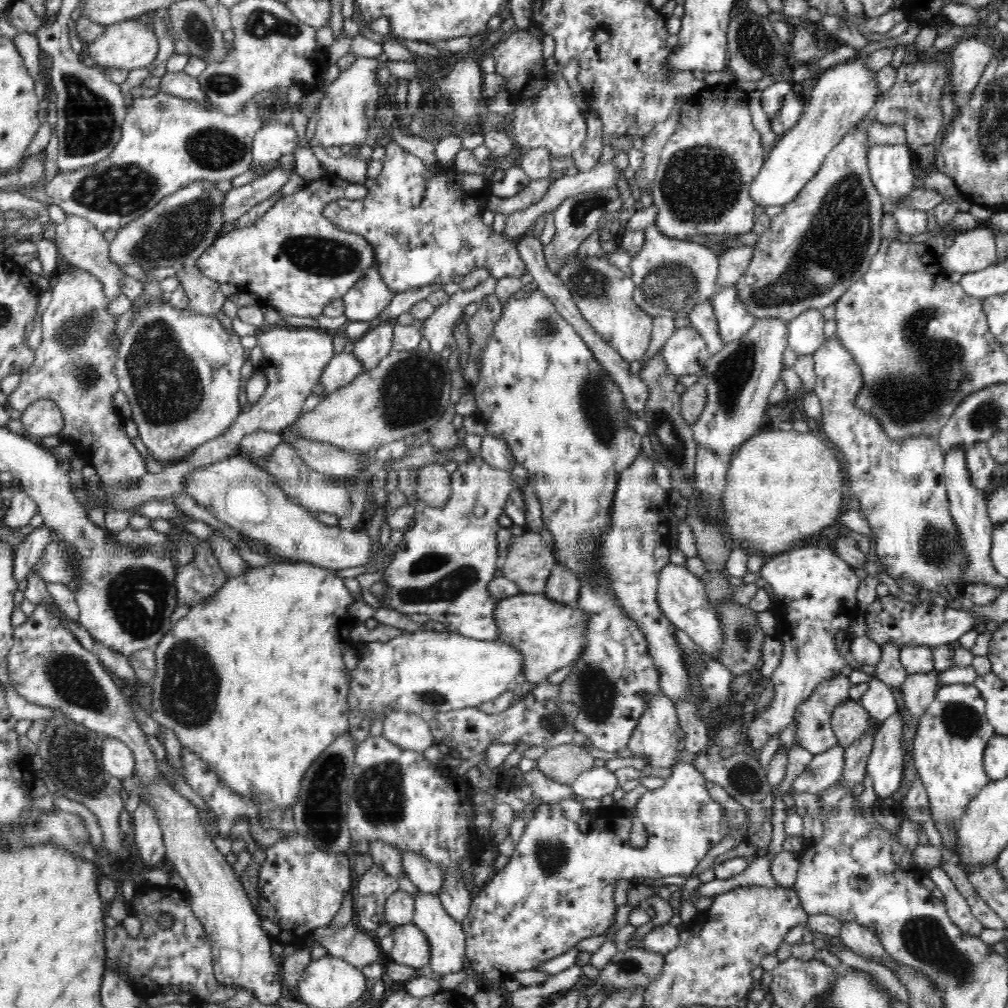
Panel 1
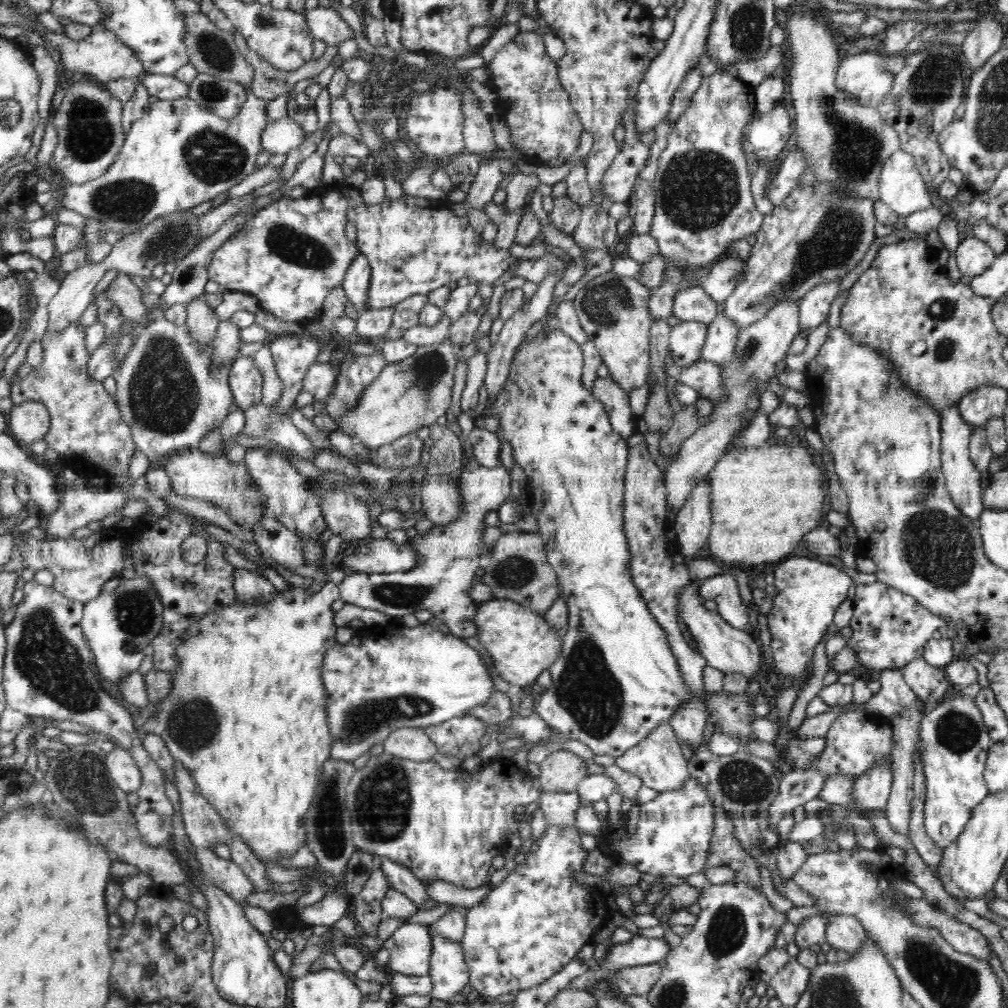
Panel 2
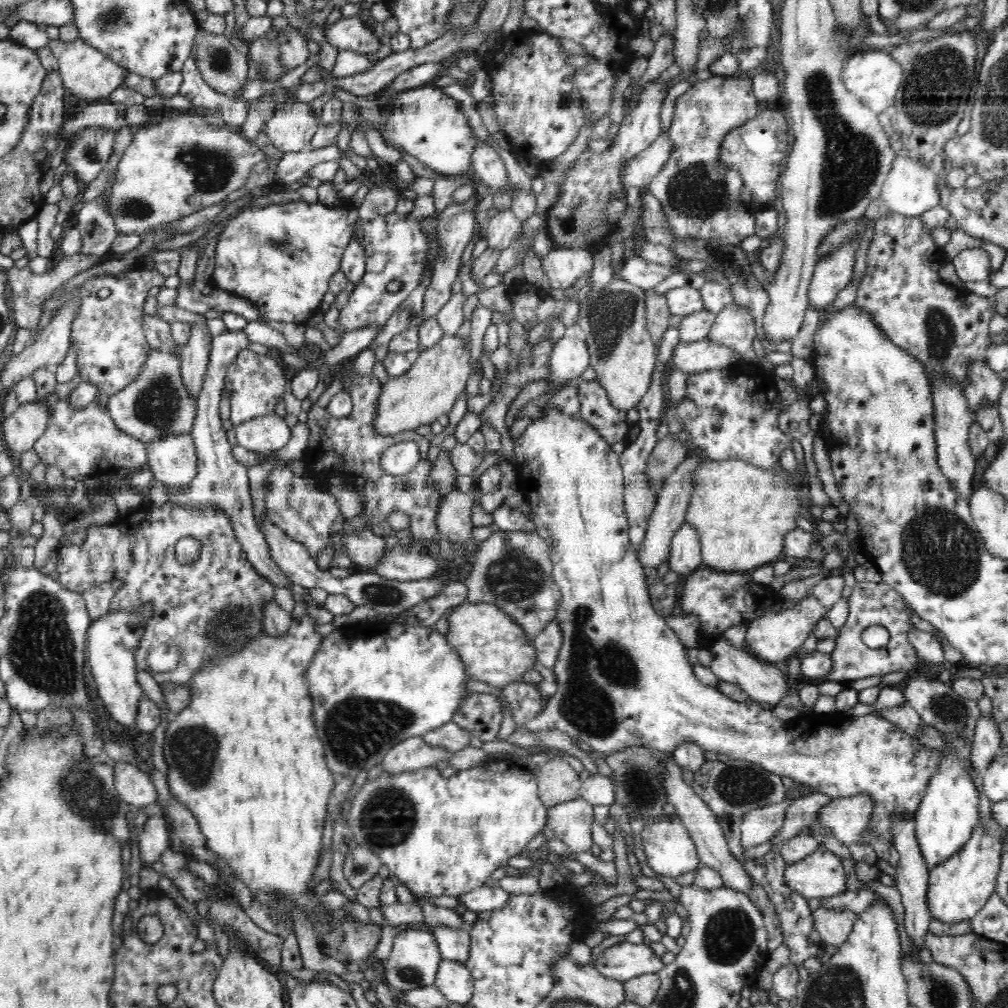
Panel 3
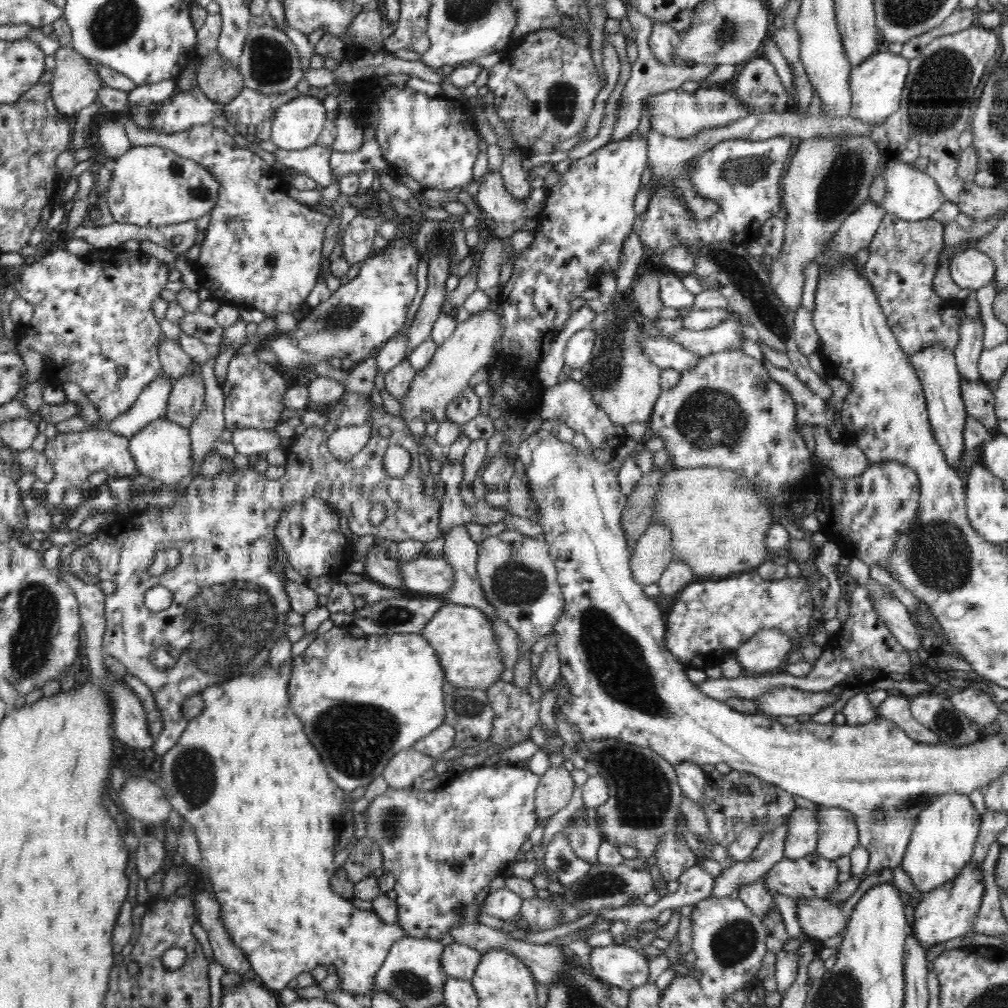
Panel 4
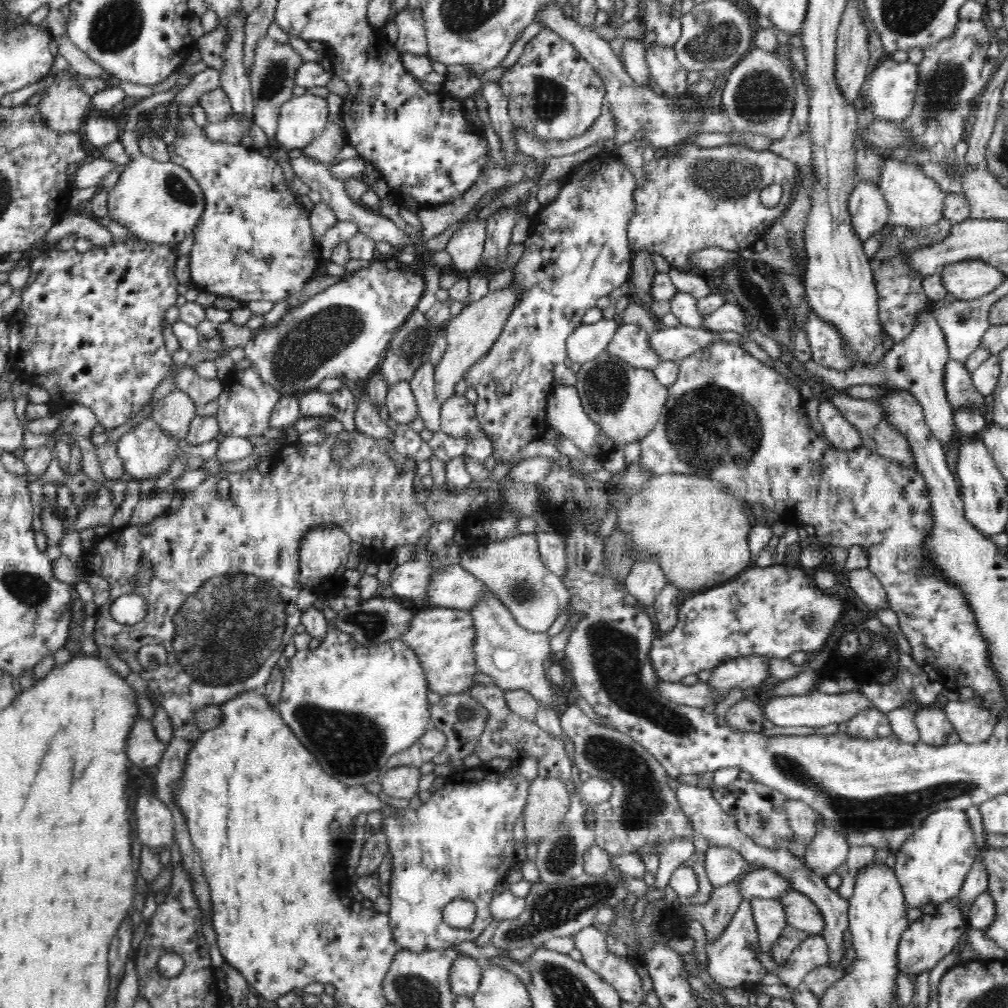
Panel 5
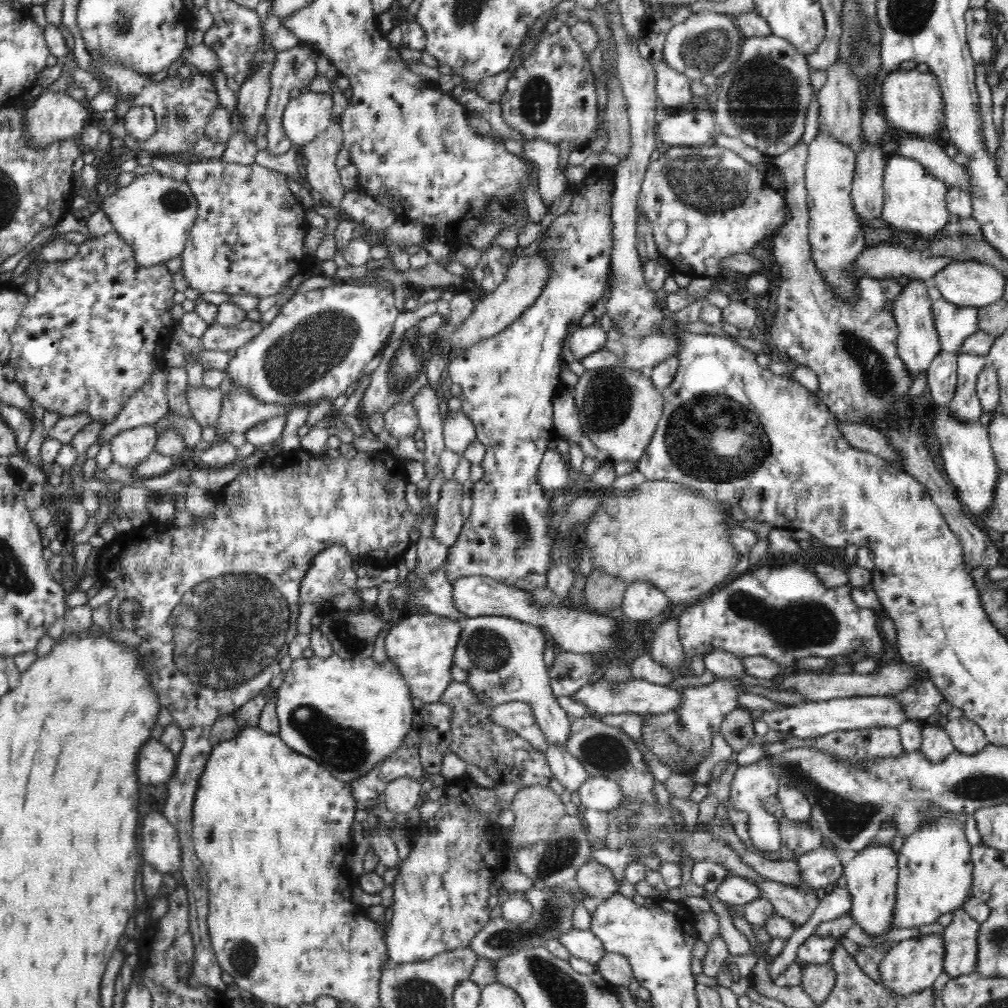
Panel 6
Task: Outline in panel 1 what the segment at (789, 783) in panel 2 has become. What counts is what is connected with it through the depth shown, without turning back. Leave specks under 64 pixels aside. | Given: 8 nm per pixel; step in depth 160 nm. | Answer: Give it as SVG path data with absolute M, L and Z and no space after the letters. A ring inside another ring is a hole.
M839 744L822 754L814 755L805 770L794 780L787 793L802 792L818 795L841 777L845 749Z

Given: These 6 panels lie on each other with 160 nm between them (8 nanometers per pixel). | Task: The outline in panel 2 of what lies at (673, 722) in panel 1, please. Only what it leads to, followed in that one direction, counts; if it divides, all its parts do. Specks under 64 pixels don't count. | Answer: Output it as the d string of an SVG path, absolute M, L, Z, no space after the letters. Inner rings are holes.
M662 722L650 736L646 736L634 748L626 750L615 760L614 765L639 776L644 785L657 790L659 794L666 790L680 790L690 777L688 762L684 759L680 742L668 722L666 724Z

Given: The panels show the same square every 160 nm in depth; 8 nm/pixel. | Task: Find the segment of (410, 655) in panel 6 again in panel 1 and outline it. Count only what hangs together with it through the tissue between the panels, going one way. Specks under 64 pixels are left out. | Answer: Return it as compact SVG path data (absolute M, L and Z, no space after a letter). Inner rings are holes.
M518 594L500 601L493 612L498 627L497 640L519 650L523 656L522 672L526 682L538 683L549 674L570 666L585 647L583 632L588 617L577 604L560 605L540 594Z

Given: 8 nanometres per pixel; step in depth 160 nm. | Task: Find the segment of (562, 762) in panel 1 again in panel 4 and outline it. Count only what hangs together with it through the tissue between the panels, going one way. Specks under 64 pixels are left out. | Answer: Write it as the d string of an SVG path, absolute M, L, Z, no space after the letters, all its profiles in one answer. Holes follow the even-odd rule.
M562 766L549 768L540 777L535 801L538 825L544 826L549 818L570 803L574 787L571 772Z

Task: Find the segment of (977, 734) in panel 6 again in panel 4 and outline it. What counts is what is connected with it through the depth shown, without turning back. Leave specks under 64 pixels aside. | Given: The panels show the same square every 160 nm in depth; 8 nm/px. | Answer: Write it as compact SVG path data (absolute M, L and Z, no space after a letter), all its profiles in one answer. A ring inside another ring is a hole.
M966 689L949 697L951 703L968 720L973 720L978 727L981 736L984 736L984 728L996 722L998 718L998 704L988 694L980 689Z

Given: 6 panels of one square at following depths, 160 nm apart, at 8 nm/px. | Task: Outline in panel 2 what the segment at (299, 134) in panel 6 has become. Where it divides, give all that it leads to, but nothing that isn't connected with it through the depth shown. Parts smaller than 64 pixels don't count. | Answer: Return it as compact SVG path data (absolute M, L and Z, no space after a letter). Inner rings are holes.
M291 118L272 121L261 135L261 148L273 154L288 154L304 142L304 130Z

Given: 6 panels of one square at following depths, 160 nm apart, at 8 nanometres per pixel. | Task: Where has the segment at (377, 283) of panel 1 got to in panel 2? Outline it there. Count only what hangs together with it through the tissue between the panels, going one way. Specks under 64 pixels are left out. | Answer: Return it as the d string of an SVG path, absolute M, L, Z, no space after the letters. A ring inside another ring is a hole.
M360 254L350 263L341 284L348 301L352 302L360 315L367 310L367 292L370 279L371 268L368 259Z

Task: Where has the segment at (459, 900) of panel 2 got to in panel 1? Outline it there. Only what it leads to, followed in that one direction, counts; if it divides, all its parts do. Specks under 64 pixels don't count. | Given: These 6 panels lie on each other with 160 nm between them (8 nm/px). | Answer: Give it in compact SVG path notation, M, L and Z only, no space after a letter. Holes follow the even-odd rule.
M411 850L402 854L404 871L410 881L424 894L438 896L445 882L443 871L432 862L426 861L422 854L416 854Z

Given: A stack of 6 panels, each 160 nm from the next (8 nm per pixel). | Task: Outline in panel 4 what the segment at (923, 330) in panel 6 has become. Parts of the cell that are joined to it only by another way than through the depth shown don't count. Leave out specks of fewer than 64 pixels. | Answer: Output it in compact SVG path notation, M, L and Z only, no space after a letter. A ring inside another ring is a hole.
M932 344L924 350L910 356L910 366L916 371L916 377L920 379L920 385L924 390L934 438L940 445L940 449L946 461L954 470L960 465L960 460L965 449L964 427L967 416L964 401L962 401L962 391L960 391L961 374L957 370L953 352L945 348L942 344Z

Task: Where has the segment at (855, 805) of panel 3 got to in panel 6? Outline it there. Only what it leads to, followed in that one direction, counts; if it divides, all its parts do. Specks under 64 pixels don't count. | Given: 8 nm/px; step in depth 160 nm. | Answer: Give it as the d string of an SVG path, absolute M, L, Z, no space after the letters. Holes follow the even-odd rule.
M826 847L802 854L797 862L802 883L812 891L836 886L845 870L838 853Z

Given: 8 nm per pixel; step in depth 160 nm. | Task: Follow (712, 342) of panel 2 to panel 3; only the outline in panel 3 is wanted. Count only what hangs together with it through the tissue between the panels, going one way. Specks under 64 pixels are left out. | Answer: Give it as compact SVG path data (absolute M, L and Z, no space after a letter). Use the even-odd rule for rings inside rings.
M708 338L685 344L680 342L669 361L684 373L702 373L708 370L728 369L742 360L742 356L724 347L714 345Z

